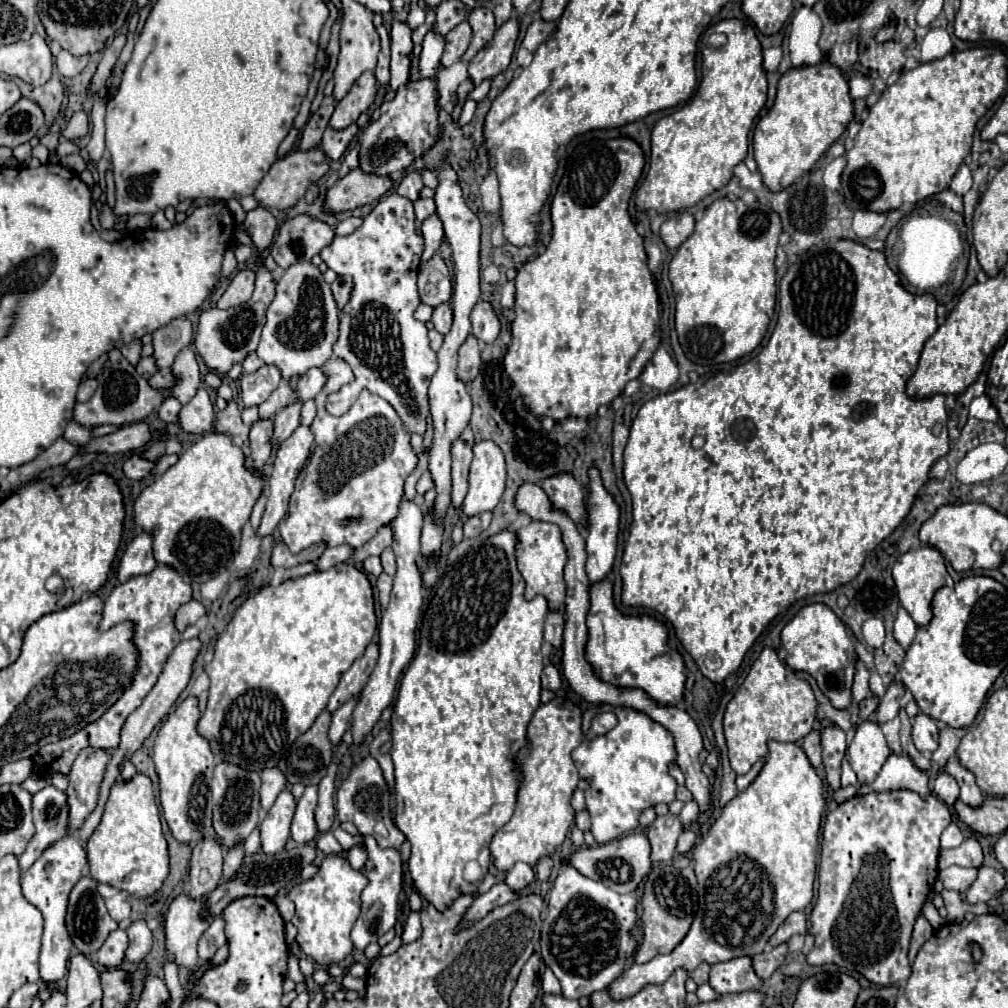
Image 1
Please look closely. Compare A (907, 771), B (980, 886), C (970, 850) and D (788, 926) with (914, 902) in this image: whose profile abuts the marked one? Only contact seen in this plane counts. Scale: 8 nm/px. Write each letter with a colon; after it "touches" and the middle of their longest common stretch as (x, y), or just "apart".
A: touches (895, 790)
B: apart
C: touches (937, 859)
D: touches (808, 925)

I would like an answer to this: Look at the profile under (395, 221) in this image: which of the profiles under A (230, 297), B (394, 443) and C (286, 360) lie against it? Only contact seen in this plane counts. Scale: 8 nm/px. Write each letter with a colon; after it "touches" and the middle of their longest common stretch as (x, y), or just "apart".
A: apart
B: touches (393, 408)
C: touches (338, 333)

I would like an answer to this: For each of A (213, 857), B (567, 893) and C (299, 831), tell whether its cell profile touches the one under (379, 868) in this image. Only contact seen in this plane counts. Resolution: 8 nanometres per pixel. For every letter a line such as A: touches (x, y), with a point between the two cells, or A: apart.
A: apart
B: apart
C: apart

